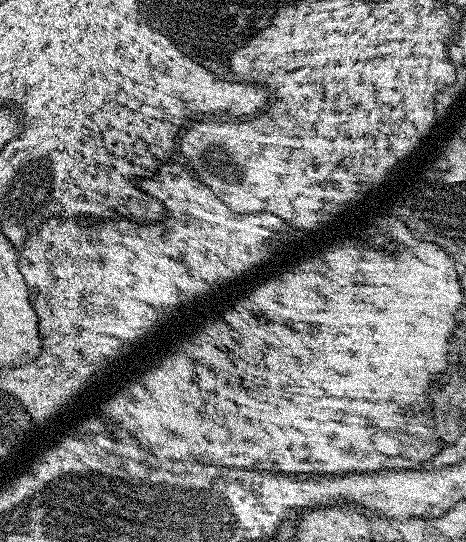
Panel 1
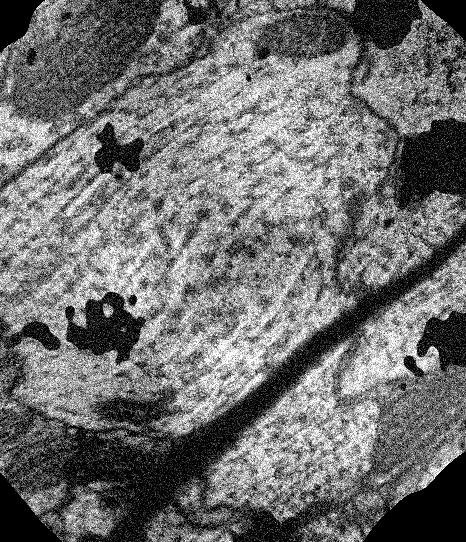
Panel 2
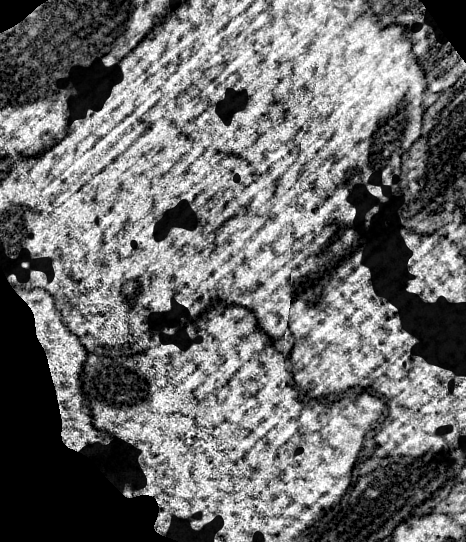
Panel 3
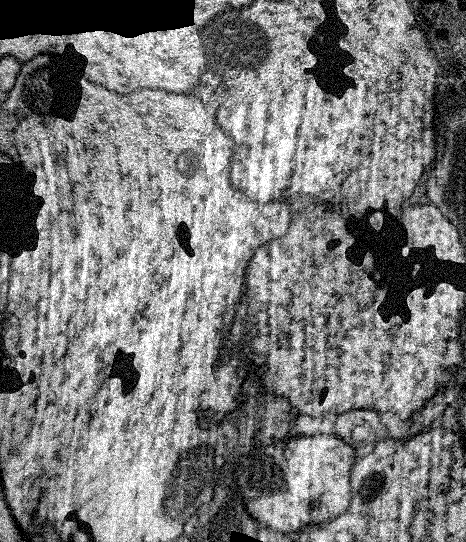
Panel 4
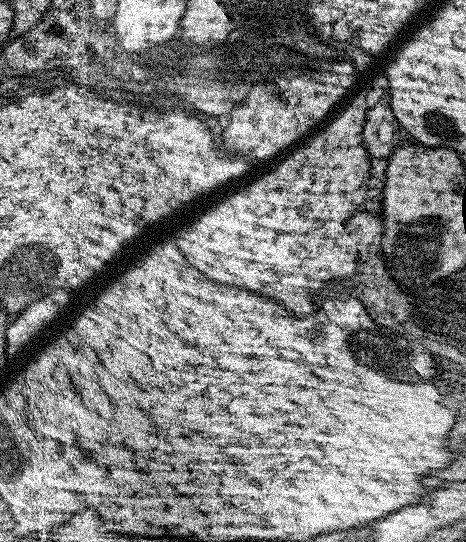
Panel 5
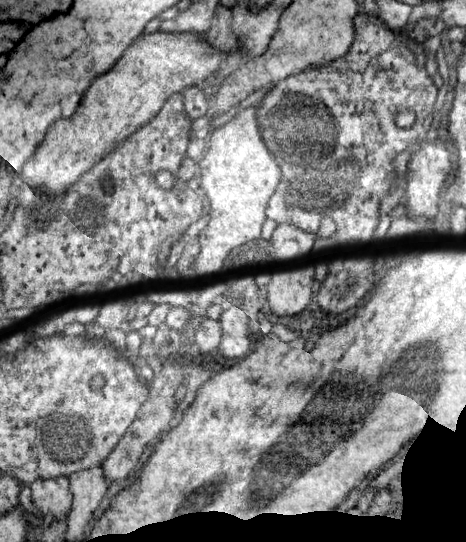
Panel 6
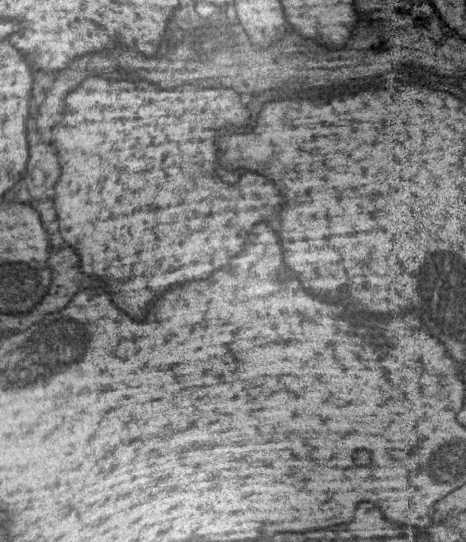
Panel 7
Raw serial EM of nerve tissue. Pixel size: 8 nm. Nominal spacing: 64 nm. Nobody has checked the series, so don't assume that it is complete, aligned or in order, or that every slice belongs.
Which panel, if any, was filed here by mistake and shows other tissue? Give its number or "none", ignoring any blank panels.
6

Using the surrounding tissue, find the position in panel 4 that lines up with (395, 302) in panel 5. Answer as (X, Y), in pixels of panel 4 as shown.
(217, 506)

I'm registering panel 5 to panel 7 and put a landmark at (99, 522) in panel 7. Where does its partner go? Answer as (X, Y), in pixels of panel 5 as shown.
(341, 497)

